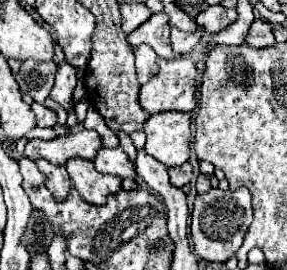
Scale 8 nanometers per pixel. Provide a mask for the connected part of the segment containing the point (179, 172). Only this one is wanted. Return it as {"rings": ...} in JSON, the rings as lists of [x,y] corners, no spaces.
{"rings":[[[185,162],[181,166],[175,166],[175,168],[169,168],[169,180],[177,188],[187,186],[191,182],[191,178],[193,178],[193,166],[189,162]]]}

